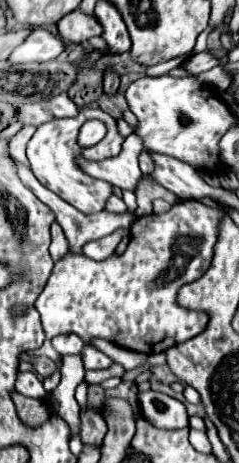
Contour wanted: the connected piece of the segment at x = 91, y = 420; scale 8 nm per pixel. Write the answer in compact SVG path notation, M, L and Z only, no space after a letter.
M92 409L84 411L82 413L82 431L80 431L82 443L100 447L104 435L106 435L106 421L98 413L94 413Z

